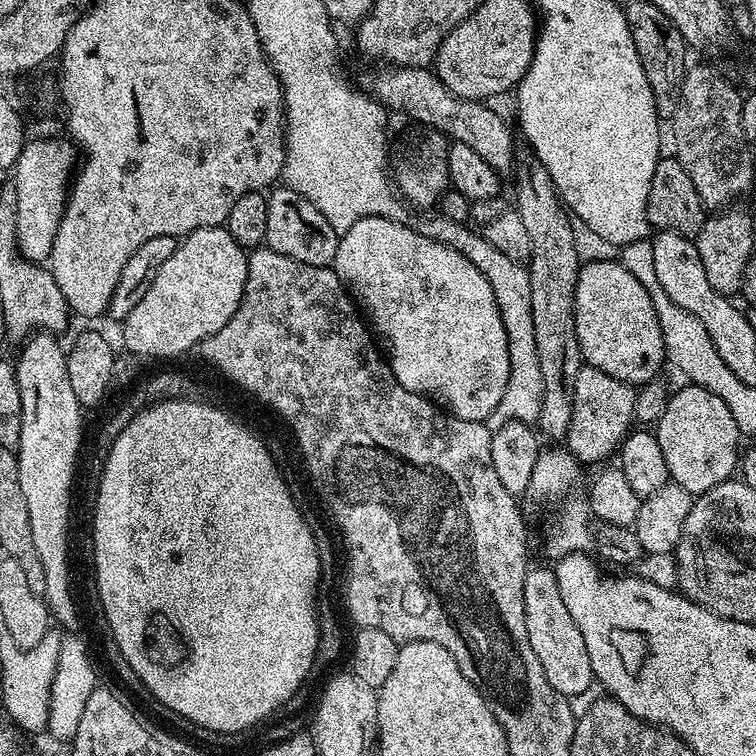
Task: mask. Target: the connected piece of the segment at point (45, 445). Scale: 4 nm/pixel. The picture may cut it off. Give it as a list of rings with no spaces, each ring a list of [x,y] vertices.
[[[40,330],[23,341],[20,360],[15,361],[18,378],[18,394],[22,394],[22,438],[20,447],[15,449],[18,458],[18,479],[22,481],[22,494],[30,513],[30,530],[34,534],[34,546],[46,574],[46,590],[43,601],[53,621],[61,624],[64,630],[76,627],[78,603],[73,596],[74,576],[70,571],[70,546],[68,548],[68,507],[74,504],[72,475],[76,472],[76,455],[80,452],[80,439],[84,436],[84,416],[82,405],[74,398],[70,387],[70,374],[66,374],[66,352],[55,335]]]

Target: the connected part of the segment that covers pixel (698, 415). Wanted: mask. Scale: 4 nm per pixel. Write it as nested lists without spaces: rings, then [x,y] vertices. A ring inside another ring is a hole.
[[[691,382],[685,383],[683,386],[685,388],[680,388],[677,392],[675,389],[669,395],[666,410],[662,414],[662,418],[656,421],[654,431],[658,438],[658,446],[662,446],[662,455],[666,458],[671,483],[682,486],[693,494],[699,494],[718,486],[737,471],[742,433],[734,422],[734,414],[730,414],[726,402],[722,402],[722,398],[718,398],[718,394],[710,394],[710,390]]]

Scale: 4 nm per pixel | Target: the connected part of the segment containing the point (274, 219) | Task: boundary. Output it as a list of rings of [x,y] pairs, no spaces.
[[[276,186],[267,193],[268,209],[266,210],[266,234],[264,239],[267,247],[278,254],[286,254],[286,258],[294,258],[298,262],[306,262],[314,266],[331,265],[340,236],[322,218],[319,210],[314,210],[302,194],[283,186]]]

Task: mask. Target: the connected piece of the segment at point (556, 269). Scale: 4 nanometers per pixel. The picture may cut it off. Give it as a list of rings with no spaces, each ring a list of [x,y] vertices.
[[[524,150],[521,156],[519,153],[518,159],[515,161],[515,176],[516,204],[514,204],[514,210],[526,226],[532,251],[526,267],[530,274],[530,310],[534,314],[534,343],[538,346],[538,366],[542,366],[542,410],[538,421],[538,432],[541,437],[549,436],[554,440],[552,442],[560,442],[568,434],[574,400],[574,382],[582,367],[578,334],[576,333],[576,287],[582,259],[580,260],[580,252],[576,249],[576,232],[572,229],[573,221],[561,201],[560,193],[556,191],[546,166],[542,166],[542,162],[531,151]]]

